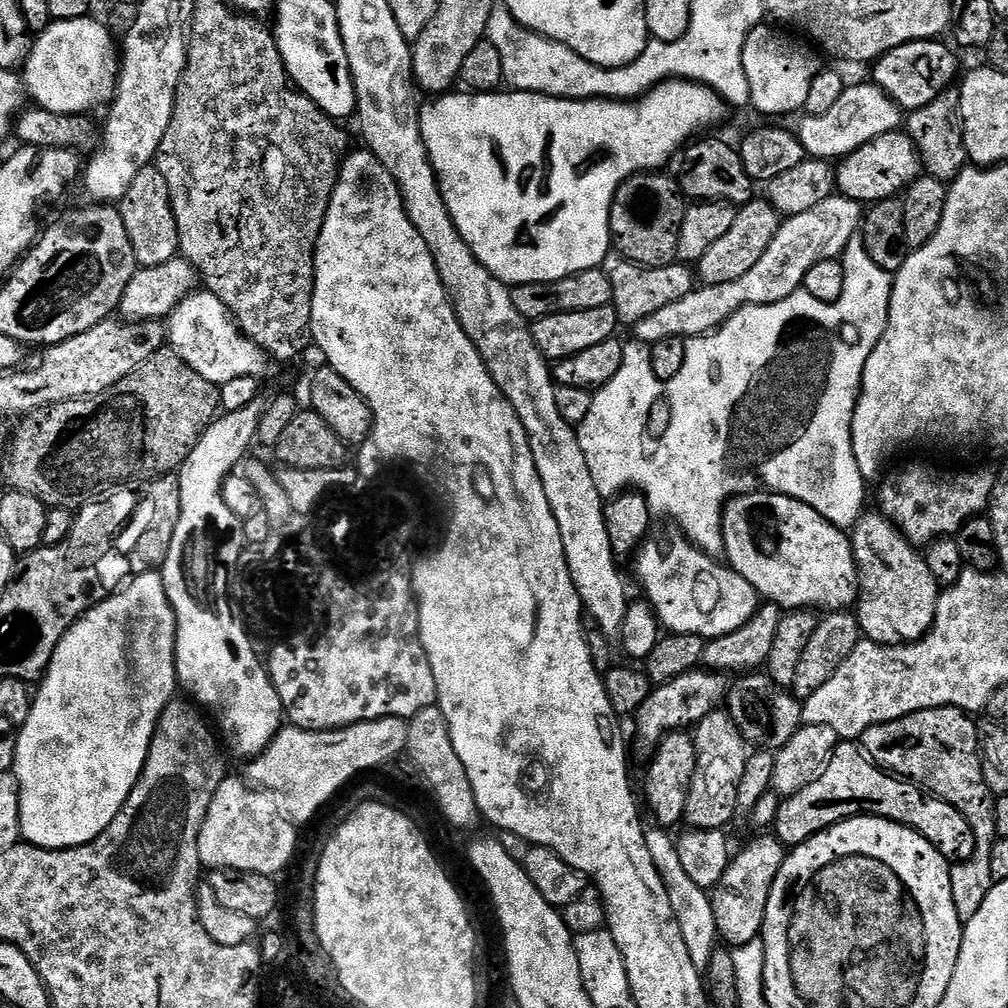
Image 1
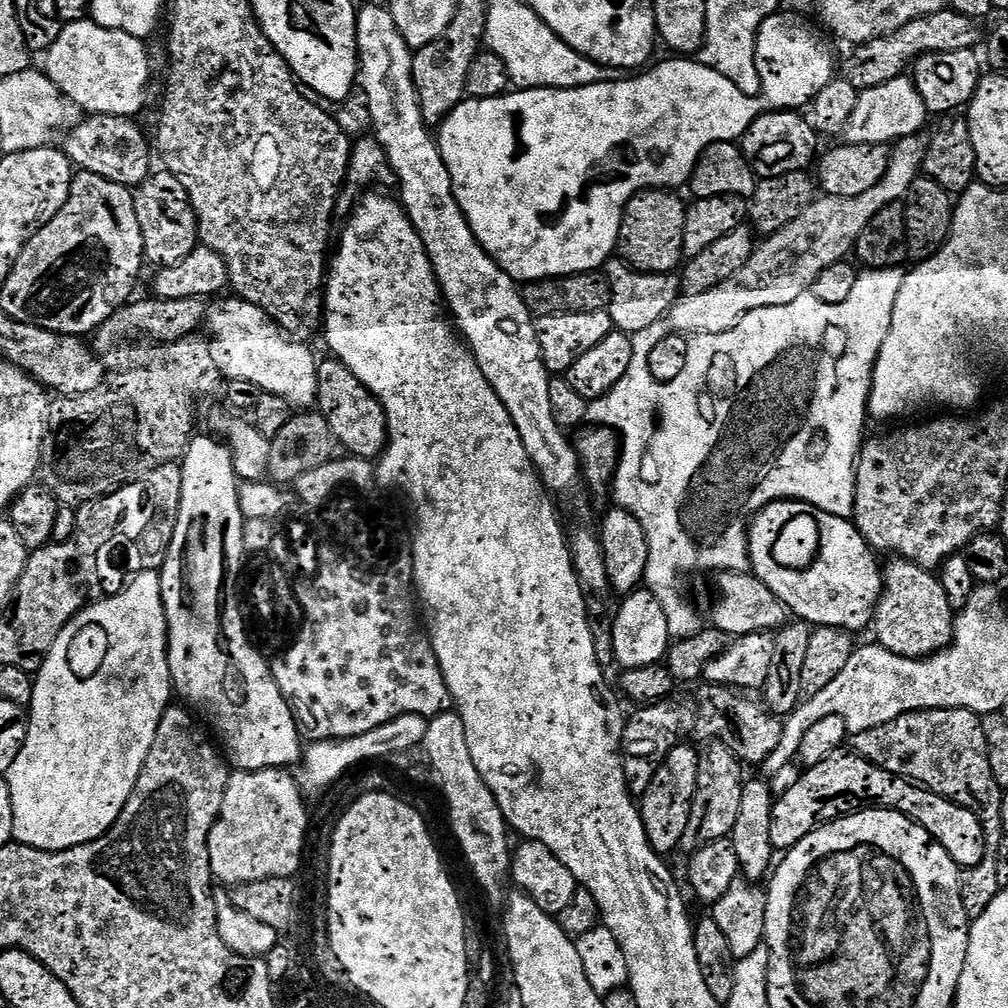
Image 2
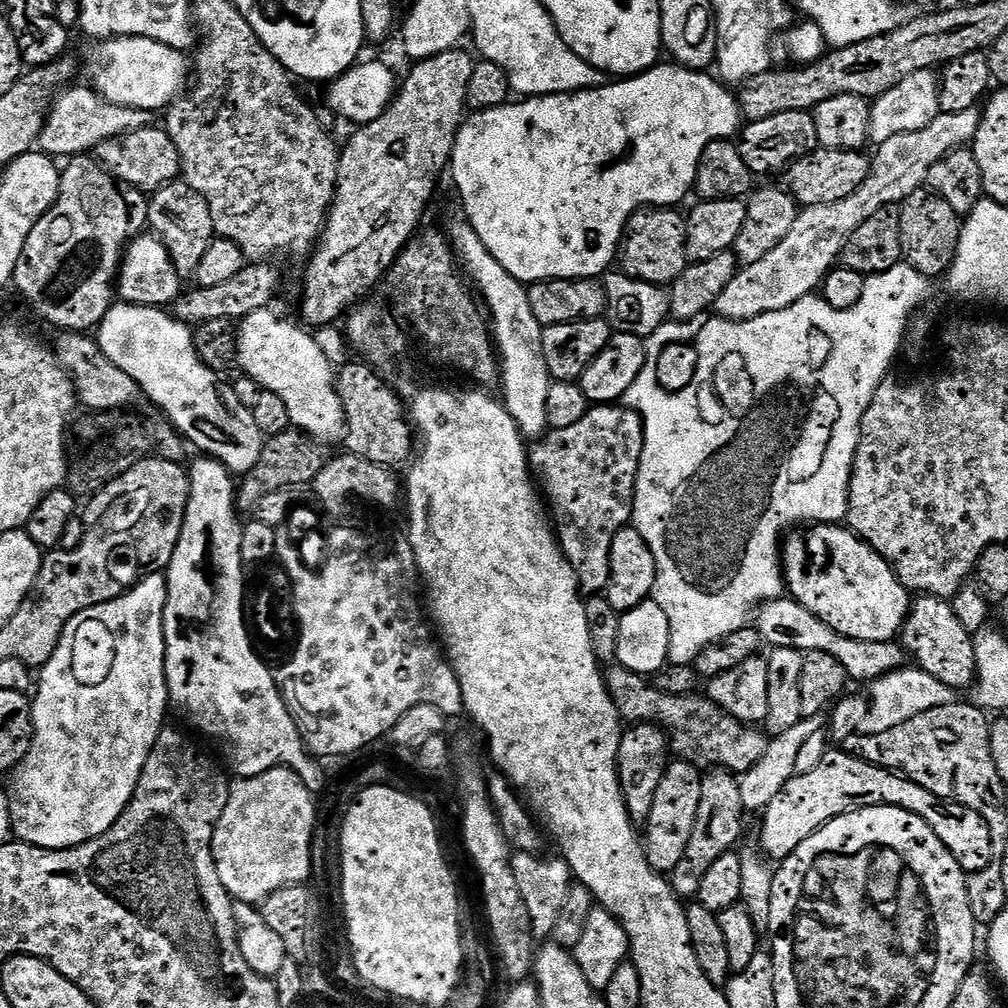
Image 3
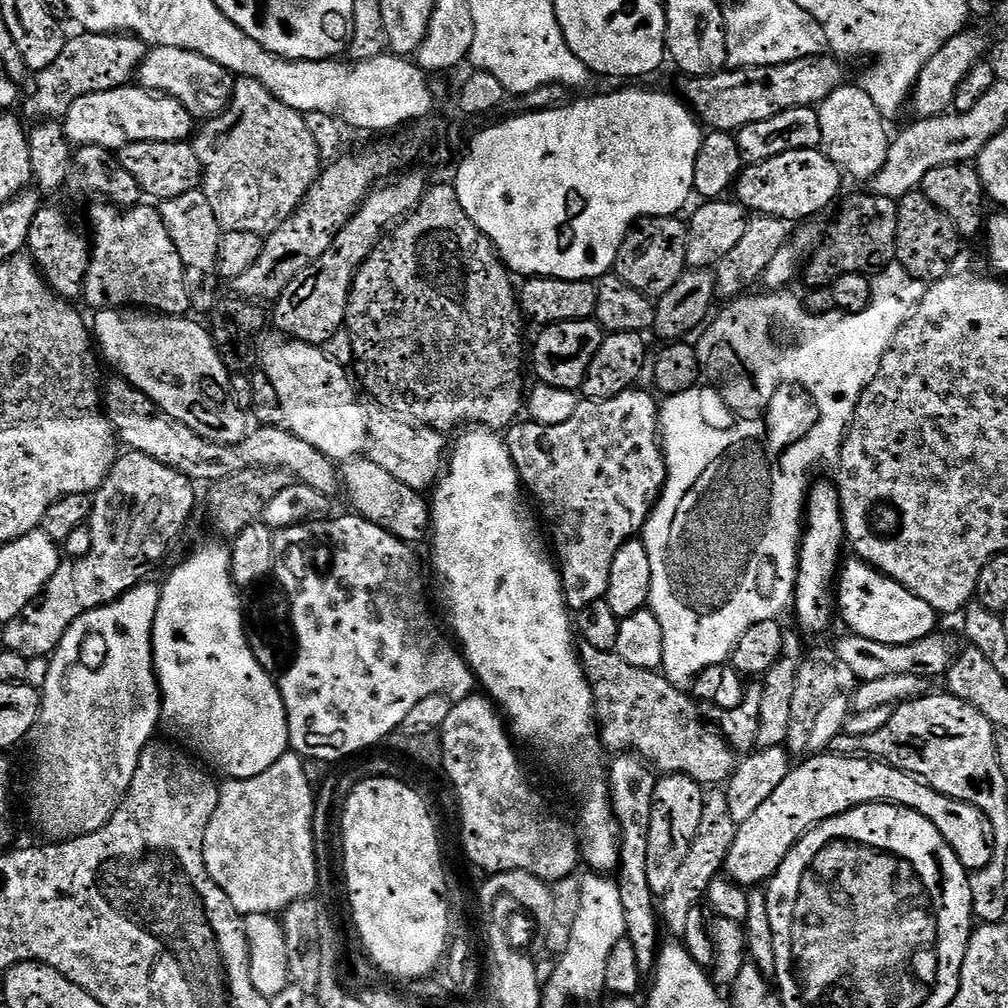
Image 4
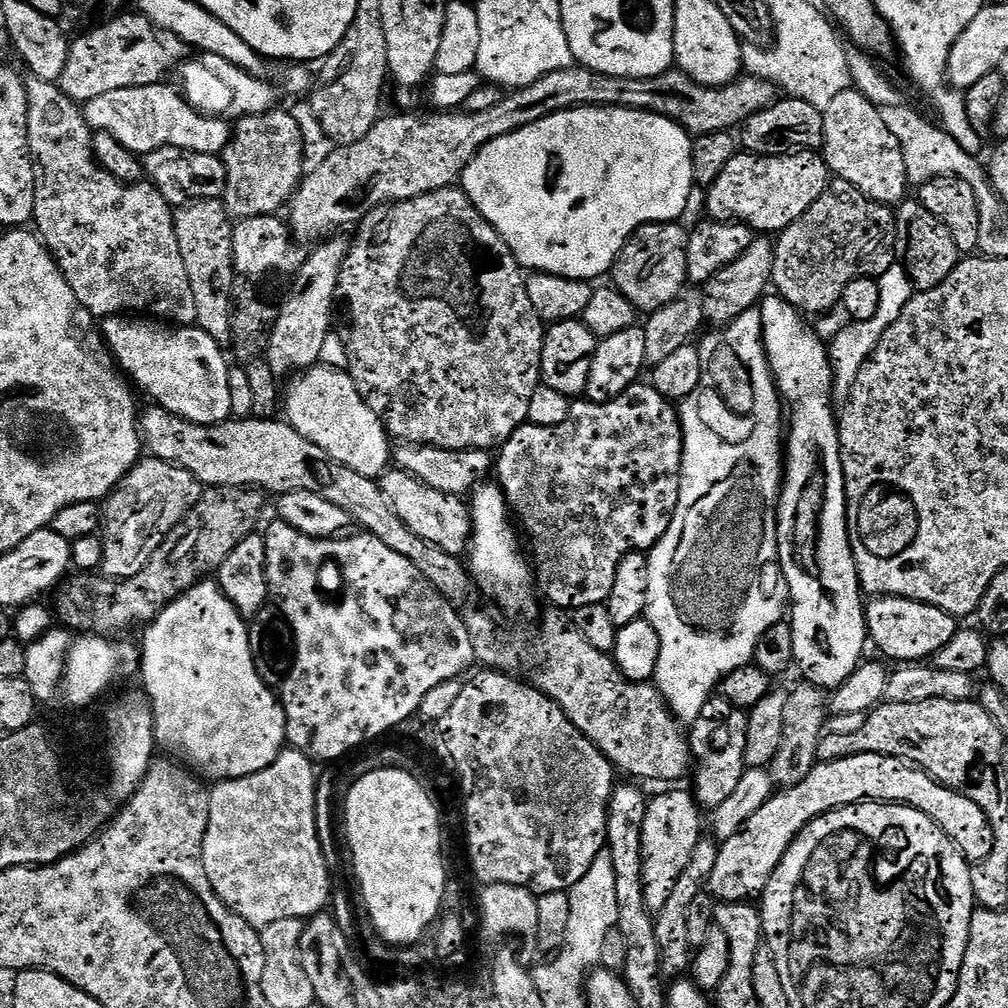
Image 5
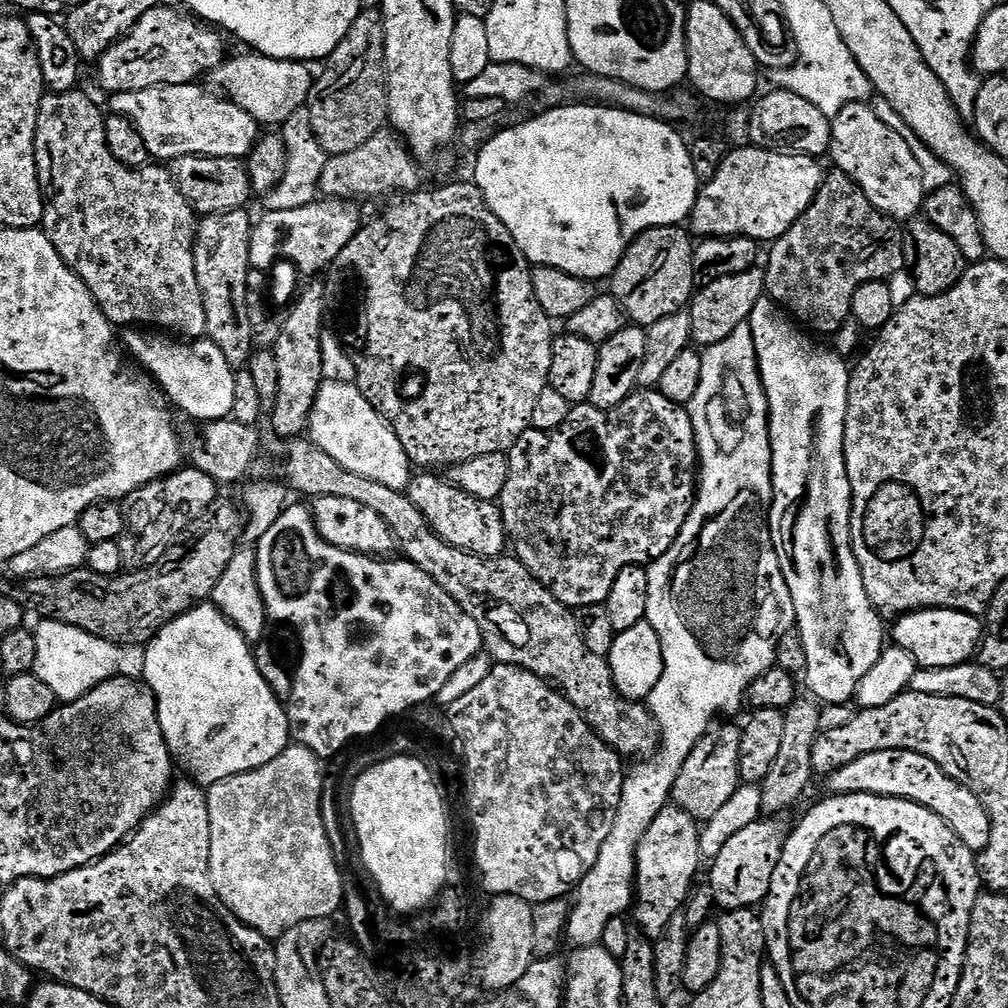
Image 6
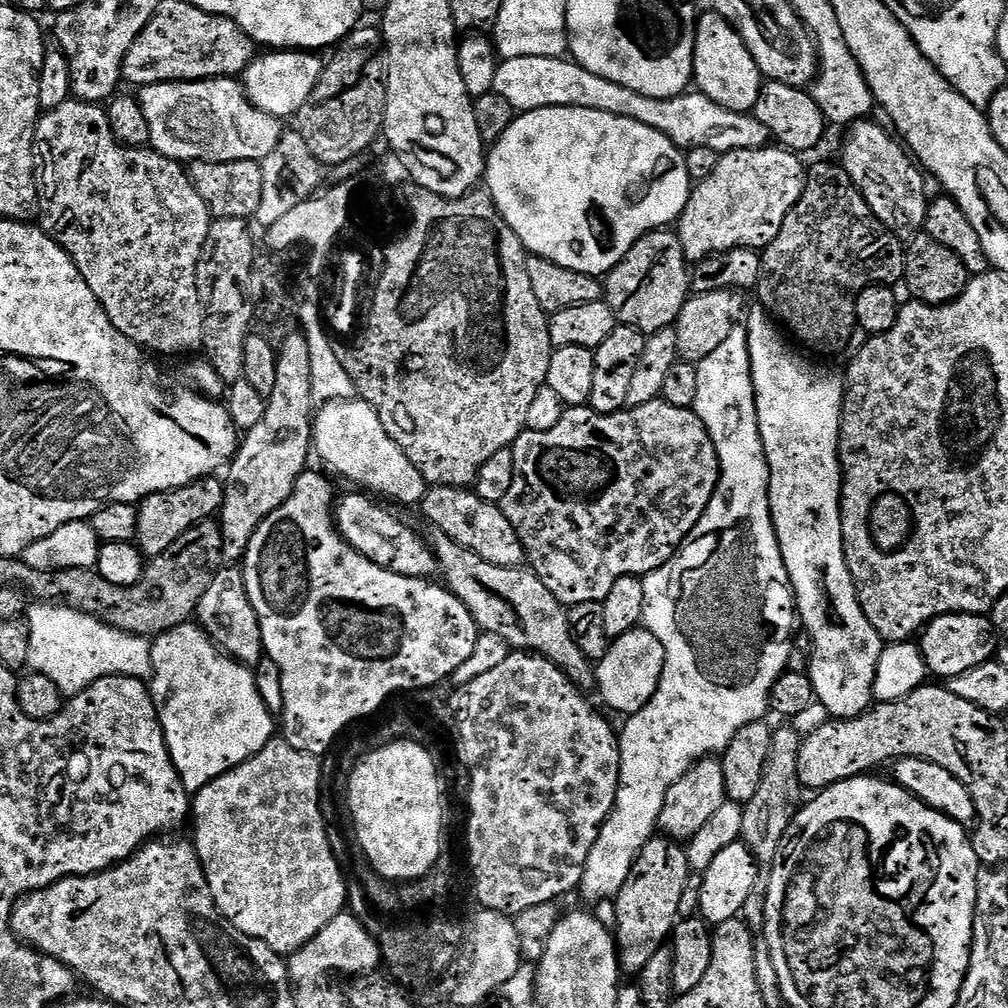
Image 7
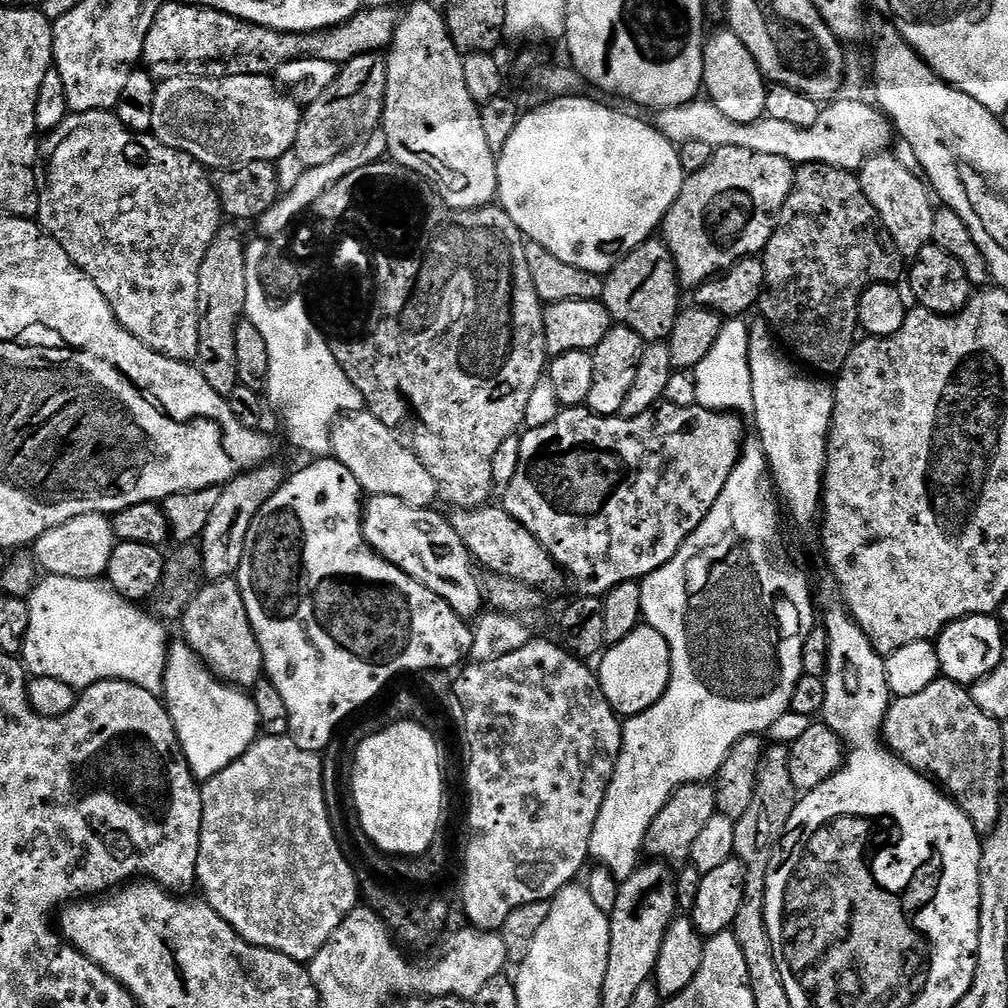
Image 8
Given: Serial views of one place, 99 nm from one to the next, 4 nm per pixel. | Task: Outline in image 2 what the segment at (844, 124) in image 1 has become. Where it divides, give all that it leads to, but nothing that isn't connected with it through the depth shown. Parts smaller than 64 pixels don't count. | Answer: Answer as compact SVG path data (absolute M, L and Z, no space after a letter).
M907 75L898 77L897 80L886 82L882 86L874 86L873 88L865 88L860 92L858 102L854 106L854 110L850 114L850 122L846 122L842 136L849 144L887 144L906 138L907 136L915 136L921 130L927 120L930 119L928 108L922 102L922 98L918 94L915 83Z

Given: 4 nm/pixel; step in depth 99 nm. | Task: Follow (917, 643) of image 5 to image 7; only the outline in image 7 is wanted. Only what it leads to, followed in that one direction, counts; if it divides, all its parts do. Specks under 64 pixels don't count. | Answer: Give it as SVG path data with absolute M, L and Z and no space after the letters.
M952 612L948 616L934 618L919 633L918 643L929 673L933 677L941 676L941 678L966 674L966 670L974 670L974 666L982 666L987 660L993 659L998 652L998 637L991 619L987 615L972 616L969 612Z

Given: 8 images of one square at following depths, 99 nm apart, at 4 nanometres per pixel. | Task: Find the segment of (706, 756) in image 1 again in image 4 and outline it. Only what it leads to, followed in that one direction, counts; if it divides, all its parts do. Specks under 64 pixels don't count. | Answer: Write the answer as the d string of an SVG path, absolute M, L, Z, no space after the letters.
M712 790L705 795L702 806L702 819L698 826L698 834L694 834L694 842L690 842L690 850L686 859L674 877L670 890L659 901L658 915L666 929L667 935L672 938L682 938L686 934L686 921L690 910L698 906L707 897L710 882L714 882L721 875L724 859L730 854L730 846L734 846L736 824L730 814L730 805L724 790Z

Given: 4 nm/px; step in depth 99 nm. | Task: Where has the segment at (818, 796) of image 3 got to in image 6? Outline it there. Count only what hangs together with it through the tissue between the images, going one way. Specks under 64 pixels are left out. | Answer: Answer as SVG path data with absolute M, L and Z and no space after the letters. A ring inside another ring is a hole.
M878 750L874 753L862 754L854 762L834 769L827 777L828 792L838 796L850 794L874 794L875 796L893 796L899 800L909 800L923 808L929 808L966 846L971 852L986 850L990 842L990 814L986 814L986 806L978 802L964 785L960 785L938 762L918 754L914 750ZM759 818L744 830L739 830L738 834L734 834L722 846L717 856L710 860L712 869L706 876L707 884L712 887L712 898L717 909L755 909L763 905L789 831L790 824L784 818Z

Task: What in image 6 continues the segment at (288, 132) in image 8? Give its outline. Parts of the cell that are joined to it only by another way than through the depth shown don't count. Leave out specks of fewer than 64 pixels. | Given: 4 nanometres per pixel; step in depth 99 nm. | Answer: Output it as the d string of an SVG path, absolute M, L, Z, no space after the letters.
M196 82L163 84L137 92L117 92L111 97L111 111L134 124L146 142L149 157L157 156L157 161L171 162L180 156L247 157L262 135L261 125L223 95L215 96L200 86Z

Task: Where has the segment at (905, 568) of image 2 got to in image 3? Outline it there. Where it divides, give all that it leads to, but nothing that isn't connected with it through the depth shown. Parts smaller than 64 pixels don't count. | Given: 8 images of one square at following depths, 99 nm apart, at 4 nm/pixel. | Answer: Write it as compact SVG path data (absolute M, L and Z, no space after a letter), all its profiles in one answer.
M917 595L911 601L908 617L901 630L899 643L905 653L914 659L915 667L938 678L953 690L971 689L976 683L976 641L973 633L958 622L951 603L943 596Z

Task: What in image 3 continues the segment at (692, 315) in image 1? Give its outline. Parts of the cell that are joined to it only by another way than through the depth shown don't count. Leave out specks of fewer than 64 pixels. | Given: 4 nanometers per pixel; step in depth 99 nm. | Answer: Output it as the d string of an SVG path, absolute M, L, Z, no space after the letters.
M979 107L961 110L958 114L941 112L930 126L922 126L922 130L886 138L886 142L875 149L876 156L871 157L872 169L866 182L862 182L850 198L842 198L842 202L804 208L790 234L786 234L786 238L782 238L782 242L778 242L766 258L758 258L758 262L745 264L737 271L726 290L718 294L715 315L726 320L753 320L813 295L839 261L840 251L850 234L866 222L866 218L878 214L878 210L899 206L907 196L914 194L914 190L925 187L934 162L946 158L946 154L956 148L971 145L975 140L981 115Z

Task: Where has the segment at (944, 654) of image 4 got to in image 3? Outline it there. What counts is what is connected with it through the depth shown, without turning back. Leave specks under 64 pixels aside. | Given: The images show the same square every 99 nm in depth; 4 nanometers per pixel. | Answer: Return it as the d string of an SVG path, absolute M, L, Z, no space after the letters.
M791 598L767 600L765 604L759 605L754 612L754 627L759 632L761 641L772 648L789 648L802 653L825 652L838 658L853 681L883 680L886 674L896 672L906 664L906 653L896 640L862 642L858 638L846 638L810 614L806 606Z

